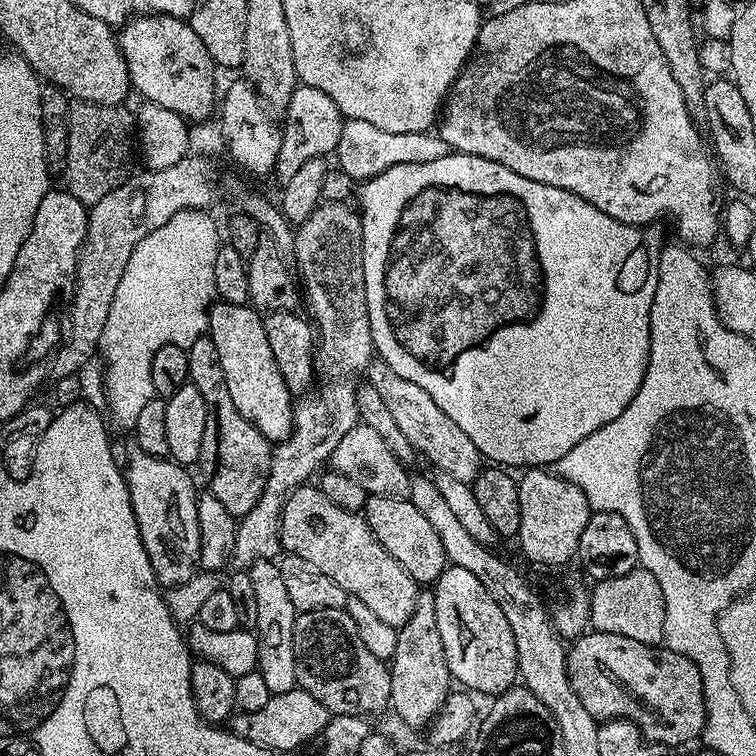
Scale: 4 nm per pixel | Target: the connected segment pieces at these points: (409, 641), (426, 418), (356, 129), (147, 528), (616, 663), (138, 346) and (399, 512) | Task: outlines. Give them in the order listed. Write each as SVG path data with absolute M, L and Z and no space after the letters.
M422 590L418 594L414 614L410 614L410 620L398 629L398 646L394 646L390 661L391 711L396 711L397 718L406 727L427 729L453 684L446 650L442 650L442 633L438 631L436 594L432 590Z
M373 359L368 365L366 379L372 383L378 399L384 403L390 419L396 423L396 428L408 439L412 448L417 448L430 463L436 472L450 474L450 478L458 478L458 482L471 484L482 470L482 457L478 446L466 438L466 433L458 430L455 422L450 422L450 417L442 414L442 409L434 406L434 398L422 390L422 386L414 386L414 382L406 382L406 378L394 374L390 366L382 359Z
M345 119L334 153L334 164L345 172L349 181L363 182L390 170L390 166L435 162L438 158L449 155L449 152L448 144L439 134L431 131L390 134L390 130L378 130L378 126L370 126L370 122Z
M139 450L133 451L128 465L123 465L124 481L130 490L130 502L138 530L142 534L142 546L150 558L150 566L156 575L156 582L161 586L181 584L196 575L200 563L200 535L198 534L198 491L188 477L189 469L176 463L171 458L151 456Z
M595 630L585 631L583 636L571 641L568 653L568 677L574 694L578 694L582 706L598 722L628 720L640 728L640 733L655 744L673 746L688 744L701 739L706 722L706 702L702 674L690 658L670 650L667 646L634 642L634 638L622 638L622 634L606 634Z
M191 208L185 212L174 214L174 218L170 218L170 222L166 222L166 226L158 226L158 230L154 230L154 234L146 234L146 238L142 238L142 242L138 242L138 246L134 246L134 250L130 254L130 262L126 262L126 270L122 270L122 278L118 282L118 290L114 294L114 303L110 306L110 318L106 318L106 330L102 330L102 338L100 339L100 347L98 349L99 359L104 359L104 396L108 399L107 415L112 415L111 423L124 430L131 430L134 422L138 422L140 411L146 406L146 402L150 402L155 396L154 382L150 382L150 362L154 362L154 353L162 346L173 344L174 346L182 346L188 349L194 342L198 342L198 338L205 335L208 330L208 309L212 307L217 299L216 287L214 286L214 258L218 258L218 250L222 243L222 232L216 229L214 221L208 217L207 211L199 208Z
M369 496L362 513L365 522L372 528L374 538L386 546L386 554L391 554L398 561L398 566L410 574L417 584L421 586L435 585L439 576L449 567L446 550L442 550L442 542L434 526L430 526L426 514L414 506L411 499L399 500L398 498L382 498Z

